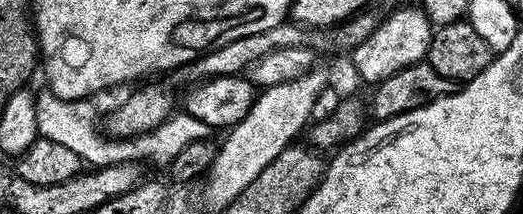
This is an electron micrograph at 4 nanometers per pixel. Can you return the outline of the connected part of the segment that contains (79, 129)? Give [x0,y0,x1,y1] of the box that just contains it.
[36,91,212,167]

